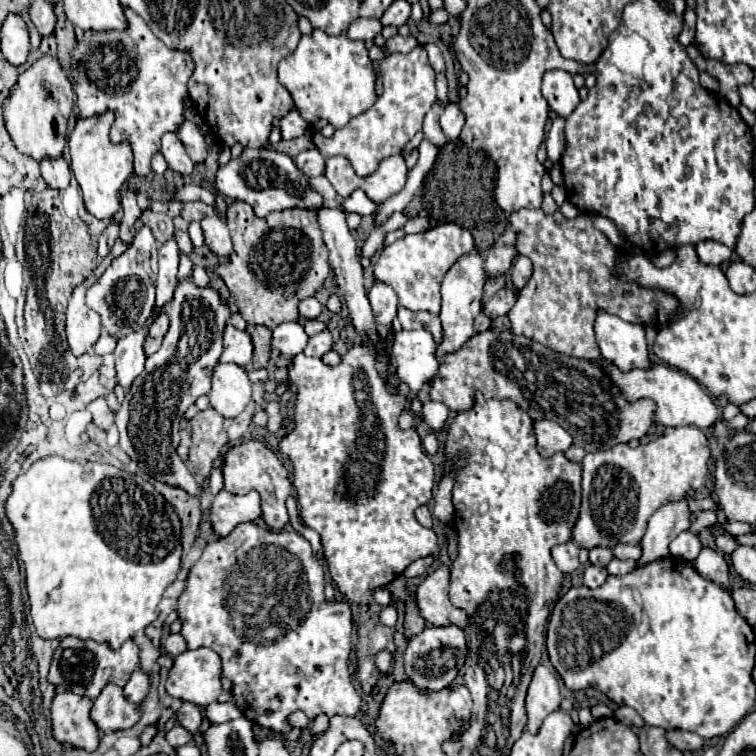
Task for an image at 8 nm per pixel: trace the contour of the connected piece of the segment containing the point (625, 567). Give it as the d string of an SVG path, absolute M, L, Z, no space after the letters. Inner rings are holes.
M612 560L606 570L610 576L624 576L628 572L632 572L636 566L636 560Z

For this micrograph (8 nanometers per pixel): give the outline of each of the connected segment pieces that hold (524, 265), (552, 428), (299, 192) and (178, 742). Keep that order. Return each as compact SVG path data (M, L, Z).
M518 256L516 262L512 264L510 274L512 274L512 284L514 284L514 288L520 290L520 288L526 284L526 280L532 276L532 262L530 262L526 256Z
M538 420L534 422L536 438L538 438L538 450L544 458L550 458L558 452L566 452L572 446L570 434L554 424L552 420Z
M244 148L238 158L232 158L228 164L220 166L216 172L216 190L228 198L248 202L260 218L282 208L314 210L318 204L322 204L322 196L308 186L308 178L298 172L292 158L268 148Z
M174 726L172 730L166 732L166 742L168 742L172 748L178 748L178 746L184 746L184 744L192 742L192 736L190 736L182 726Z

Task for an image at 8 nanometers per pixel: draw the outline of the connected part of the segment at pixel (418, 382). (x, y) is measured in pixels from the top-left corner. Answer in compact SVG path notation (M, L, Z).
M400 330L390 344L390 356L396 366L396 374L402 382L418 392L424 382L430 382L440 368L434 358L436 342L428 330Z

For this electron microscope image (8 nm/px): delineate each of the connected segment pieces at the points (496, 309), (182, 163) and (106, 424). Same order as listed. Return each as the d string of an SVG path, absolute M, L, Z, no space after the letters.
M502 288L496 292L496 296L492 296L488 300L488 304L484 306L484 312L494 320L498 316L506 316L508 310L514 306L516 302L516 290L514 288Z
M166 134L162 138L162 154L168 162L168 168L182 174L182 176L190 176L194 170L194 162L190 160L190 156L186 154L182 142L178 140L176 134Z
M96 398L94 402L88 404L88 410L92 412L92 418L94 418L94 424L102 430L108 430L112 424L114 424L114 414L110 412L108 404L104 398Z

